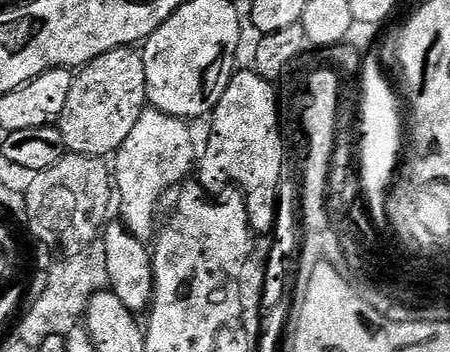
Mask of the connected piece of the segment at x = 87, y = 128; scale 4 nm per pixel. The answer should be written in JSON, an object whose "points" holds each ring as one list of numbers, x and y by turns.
{"points":[[137,48,113,49,77,70,68,103,56,122,67,150,89,157,109,158,132,135,136,119,148,107,146,76,141,52]]}

